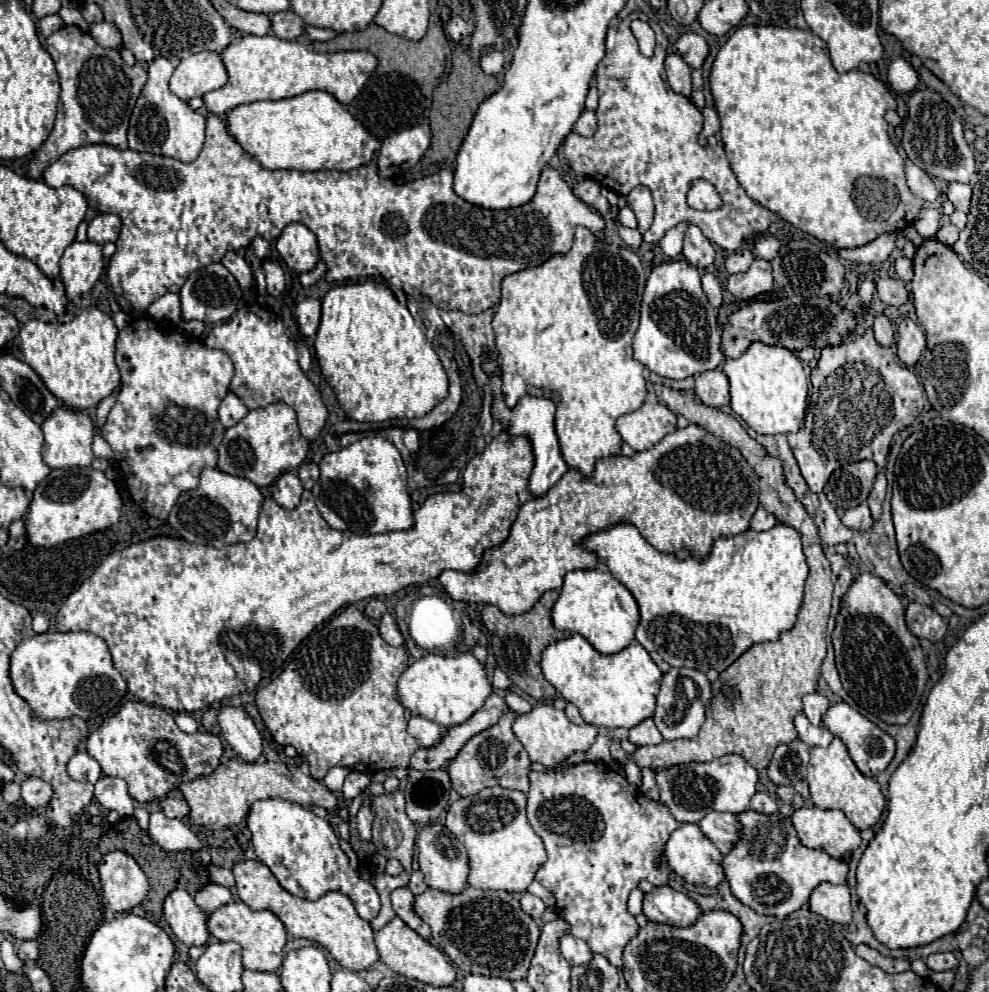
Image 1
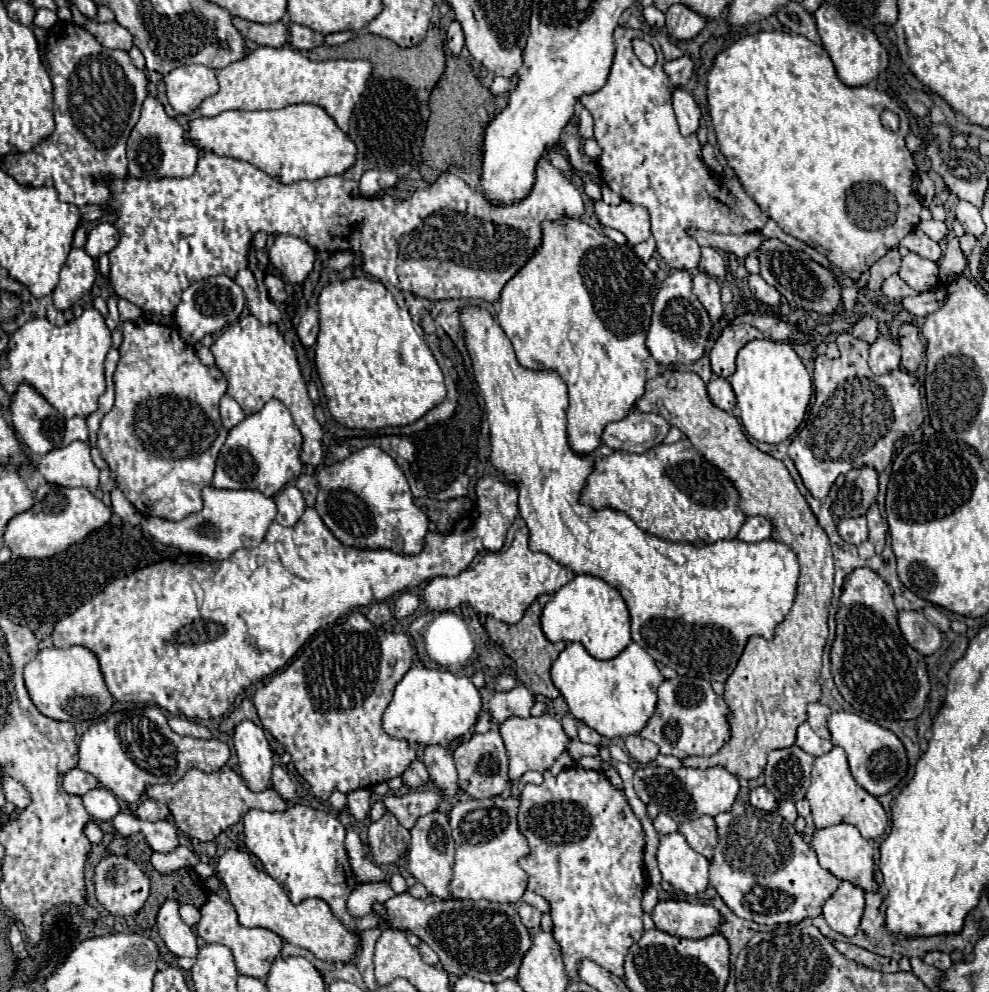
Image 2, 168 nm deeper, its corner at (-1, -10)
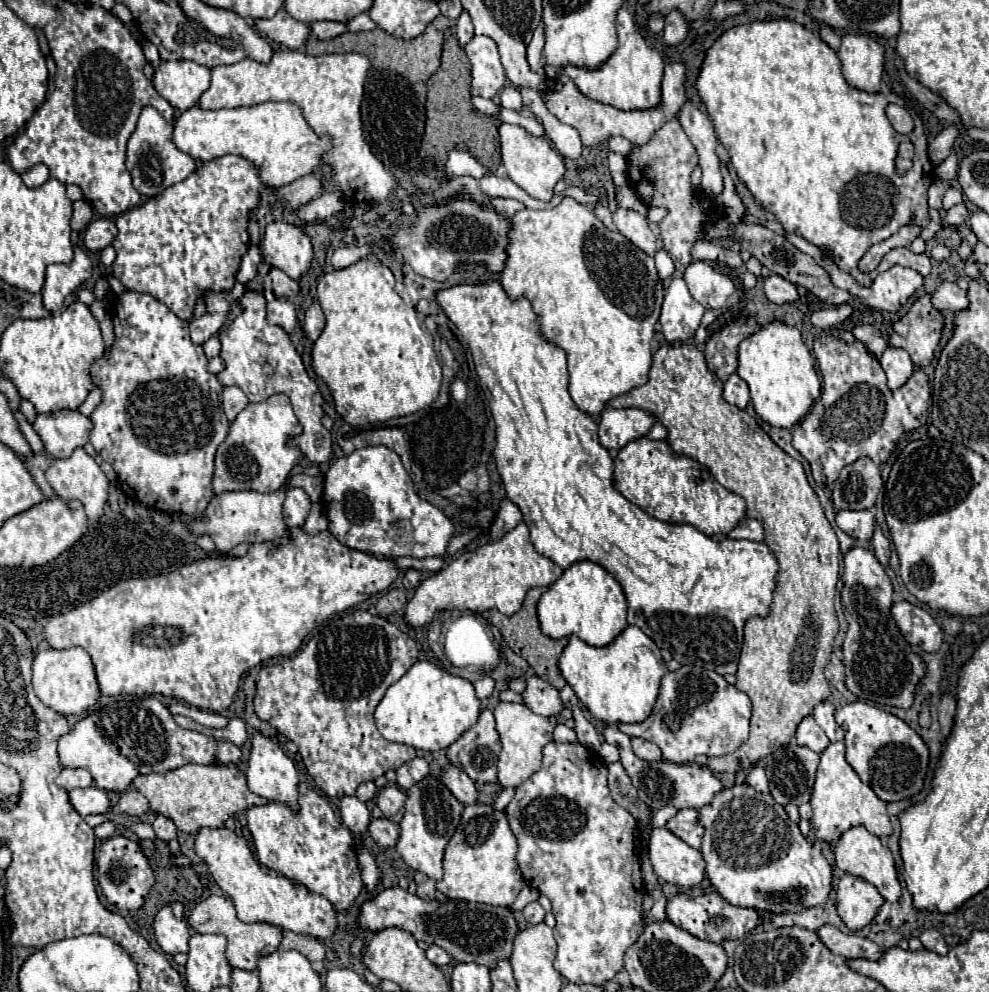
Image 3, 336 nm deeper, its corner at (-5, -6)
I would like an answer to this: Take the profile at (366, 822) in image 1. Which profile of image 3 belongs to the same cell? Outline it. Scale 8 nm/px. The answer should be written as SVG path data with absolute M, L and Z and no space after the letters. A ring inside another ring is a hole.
M364 782L364 784L360 784L358 790L356 790L356 798L362 800L362 802L372 800L374 794L376 794L376 786L374 786L374 782Z

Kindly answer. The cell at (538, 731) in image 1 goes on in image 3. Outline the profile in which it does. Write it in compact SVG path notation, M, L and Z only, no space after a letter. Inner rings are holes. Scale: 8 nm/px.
M498 702L498 706L494 708L494 716L496 716L496 730L502 742L502 752L498 756L498 780L496 782L502 788L518 788L540 768L542 748L552 740L554 726L548 722L548 718L538 716L528 706L514 704L514 702Z

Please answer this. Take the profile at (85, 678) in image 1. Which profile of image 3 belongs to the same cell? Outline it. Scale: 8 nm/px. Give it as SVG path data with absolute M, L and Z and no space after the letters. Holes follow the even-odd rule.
M46 648L36 654L32 664L32 684L36 696L58 714L82 714L100 698L100 688L94 676L94 664L84 648L54 650Z

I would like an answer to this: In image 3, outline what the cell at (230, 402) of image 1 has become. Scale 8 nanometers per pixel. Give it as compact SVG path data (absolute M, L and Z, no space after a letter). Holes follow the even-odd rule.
M226 386L222 392L222 408L224 414L228 416L228 420L234 420L238 416L238 412L242 412L248 404L246 394L238 388L238 386Z

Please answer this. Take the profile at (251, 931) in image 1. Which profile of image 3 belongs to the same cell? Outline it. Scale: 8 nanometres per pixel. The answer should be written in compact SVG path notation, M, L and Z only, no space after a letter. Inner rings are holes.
M208 896L208 898L200 900L190 910L188 924L194 928L194 932L200 932L200 934L222 934L222 936L226 936L226 960L230 966L242 968L242 970L256 970L258 956L274 952L282 940L282 930L278 926L262 924L262 922L258 922L258 924L240 922L236 916L234 904L226 896Z

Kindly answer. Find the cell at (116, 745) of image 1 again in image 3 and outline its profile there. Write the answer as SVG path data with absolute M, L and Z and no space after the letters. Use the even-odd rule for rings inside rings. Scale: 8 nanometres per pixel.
M154 696L148 698L136 698L136 700L116 700L110 702L108 706L100 708L98 712L88 714L86 718L78 720L68 734L64 734L58 742L58 758L62 766L68 768L86 768L94 784L100 790L114 790L114 792L124 792L134 776L138 774L150 774L150 772L168 772L174 768L180 768L184 764L214 764L214 758L218 758L222 764L238 764L242 758L242 750L232 744L232 742L218 742L210 736L204 736L194 730L184 730L178 724L174 724L174 718L170 710Z

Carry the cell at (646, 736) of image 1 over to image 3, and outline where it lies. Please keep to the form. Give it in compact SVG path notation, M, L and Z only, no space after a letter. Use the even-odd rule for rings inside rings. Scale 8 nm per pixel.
M632 738L632 748L634 748L634 754L642 760L648 760L648 762L662 760L662 752L654 742L648 742L642 738Z

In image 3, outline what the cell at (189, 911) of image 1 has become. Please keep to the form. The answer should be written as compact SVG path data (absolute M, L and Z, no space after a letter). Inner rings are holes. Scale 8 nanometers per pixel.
M164 906L156 918L154 918L154 936L158 946L166 954L178 954L178 952L188 952L188 938L190 938L190 928L184 920L174 918L172 908Z

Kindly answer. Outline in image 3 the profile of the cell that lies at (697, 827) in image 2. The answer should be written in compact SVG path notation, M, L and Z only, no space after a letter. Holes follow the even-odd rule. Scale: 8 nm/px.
M684 808L680 810L676 816L672 816L666 822L666 828L678 836L680 840L684 840L688 846L692 848L700 848L702 842L702 826L698 824L698 812L694 808Z

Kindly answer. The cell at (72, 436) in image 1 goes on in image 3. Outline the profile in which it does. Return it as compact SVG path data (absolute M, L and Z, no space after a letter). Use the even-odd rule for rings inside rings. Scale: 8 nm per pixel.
M82 448L74 450L74 454L70 458L54 460L50 464L48 472L46 472L46 480L50 482L50 486L54 488L54 492L64 502L72 502L72 500L82 502L82 506L86 510L86 518L88 518L88 526L90 528L94 528L100 522L100 518L104 516L104 504L108 500L108 478L104 476L104 472L96 464L96 460L90 458Z

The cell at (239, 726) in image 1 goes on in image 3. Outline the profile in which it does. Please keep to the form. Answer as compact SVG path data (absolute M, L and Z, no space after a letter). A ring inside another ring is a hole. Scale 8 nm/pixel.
M254 734L252 738L252 754L250 754L250 762L248 762L248 786L254 794L270 800L270 802L280 802L286 804L292 812L298 812L298 772L294 768L294 762L280 750L278 744L274 744L270 738L262 736L262 734Z

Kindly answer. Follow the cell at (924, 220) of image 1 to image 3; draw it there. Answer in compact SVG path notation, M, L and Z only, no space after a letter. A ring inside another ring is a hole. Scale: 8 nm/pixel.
M948 188L946 190L946 196L944 196L944 208L952 208L954 204L960 204L964 202L964 194L958 190L958 188Z

